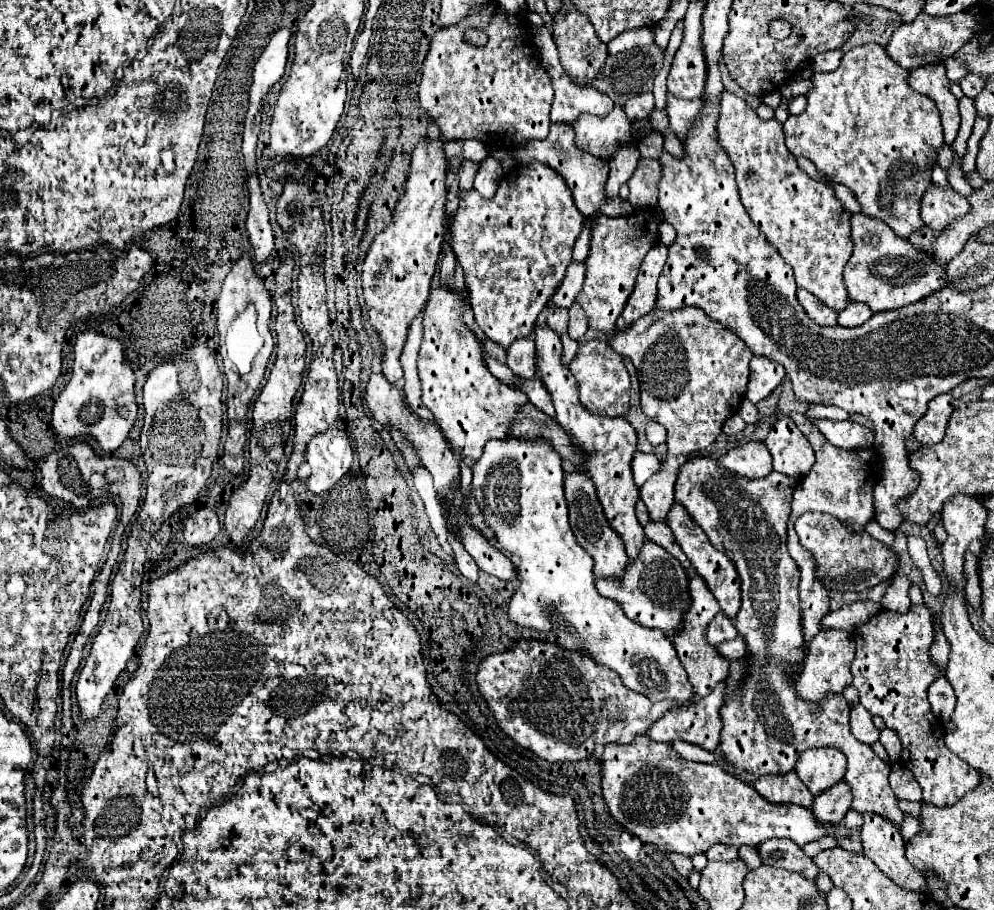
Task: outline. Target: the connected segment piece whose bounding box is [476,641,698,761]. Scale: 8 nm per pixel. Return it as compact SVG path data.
M518 641L504 653L488 655L480 663L476 681L500 729L546 761L580 761L590 757L596 745L630 743L664 713L698 703L696 697L684 703L674 699L652 703L626 689L620 679L614 681L612 669L596 665L578 651L564 651L554 645L544 651L542 641Z

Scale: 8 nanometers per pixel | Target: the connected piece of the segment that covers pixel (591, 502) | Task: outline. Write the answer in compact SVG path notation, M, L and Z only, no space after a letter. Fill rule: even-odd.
M568 471L564 473L564 489L570 511L570 527L578 539L578 543L592 555L596 577L620 577L626 569L626 549L622 537L610 527L604 509L596 497L594 481L584 471Z

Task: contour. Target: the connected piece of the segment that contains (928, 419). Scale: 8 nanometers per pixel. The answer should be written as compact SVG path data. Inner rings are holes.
M950 393L938 395L928 403L928 411L918 419L914 427L914 435L922 445L938 443L940 437L944 437L946 423L950 419L950 413L954 411L954 397Z

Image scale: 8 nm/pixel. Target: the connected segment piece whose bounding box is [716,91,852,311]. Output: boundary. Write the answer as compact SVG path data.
M732 91L720 93L716 131L720 147L726 151L736 169L740 199L752 223L794 269L798 287L814 293L832 309L842 311L848 303L842 269L852 253L848 227L850 213L838 203L828 185L810 179L798 167L796 157L786 149L782 123L776 119L760 119L756 111Z

